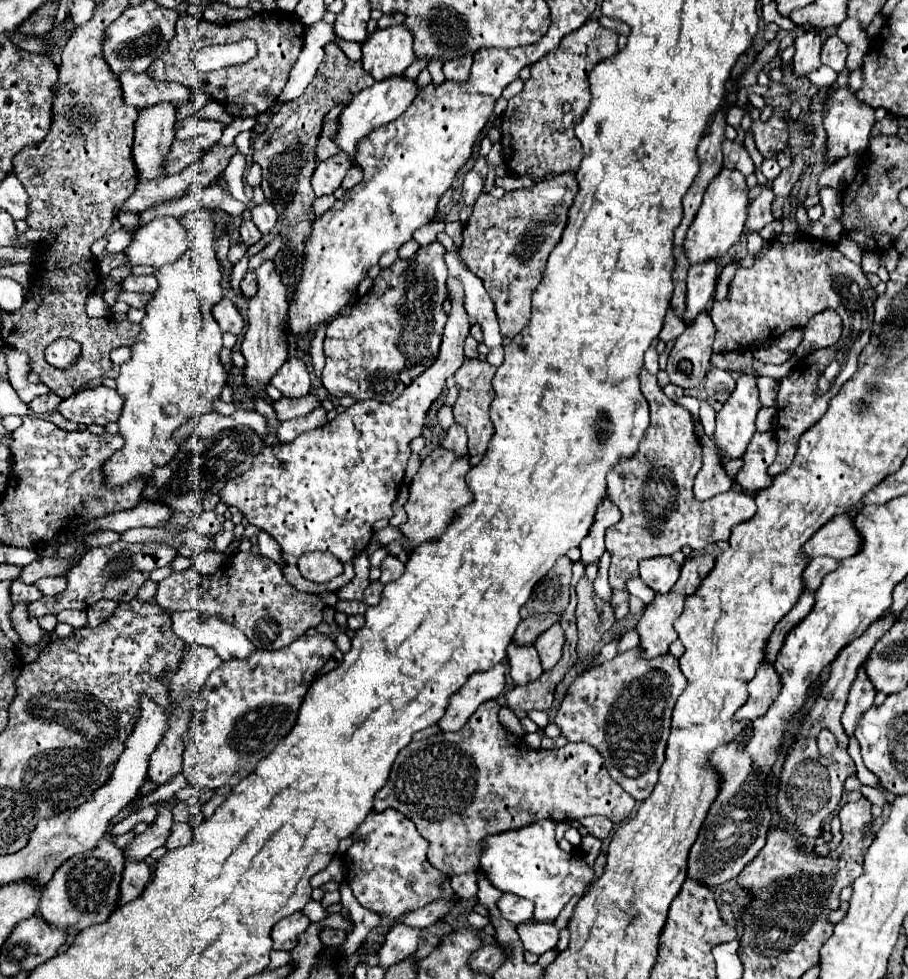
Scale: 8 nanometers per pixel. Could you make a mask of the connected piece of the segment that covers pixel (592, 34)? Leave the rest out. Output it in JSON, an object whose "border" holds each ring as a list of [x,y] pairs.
{"border":[[[595,19],[581,25],[575,33],[563,37],[559,49],[541,57],[531,65],[531,77],[519,95],[509,99],[507,111],[501,117],[501,147],[505,167],[515,177],[543,179],[547,173],[559,175],[577,171],[583,151],[581,143],[573,133],[577,123],[573,113],[585,113],[589,95],[589,73],[591,69],[617,53],[617,33],[601,27]]]}

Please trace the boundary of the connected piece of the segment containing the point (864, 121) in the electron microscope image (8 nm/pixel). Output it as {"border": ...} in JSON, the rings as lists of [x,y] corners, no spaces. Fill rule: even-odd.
{"border":[[[831,89],[827,91],[827,109],[823,117],[823,127],[829,137],[827,159],[837,161],[845,155],[855,155],[865,151],[873,125],[875,125],[875,109],[871,109],[871,105],[863,105],[863,101],[855,101],[853,91],[849,89],[837,89],[835,93],[831,93]]]}

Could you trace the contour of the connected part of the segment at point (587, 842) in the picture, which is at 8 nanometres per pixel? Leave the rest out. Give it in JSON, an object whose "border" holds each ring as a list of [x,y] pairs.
{"border":[[[587,834],[582,837],[581,846],[586,853],[585,860],[587,861],[587,863],[589,863],[589,865],[594,865],[595,860],[601,849],[602,841],[590,834]]]}

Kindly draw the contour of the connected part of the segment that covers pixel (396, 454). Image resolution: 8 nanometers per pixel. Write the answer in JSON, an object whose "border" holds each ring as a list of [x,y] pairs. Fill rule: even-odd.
{"border":[[[457,277],[447,279],[447,291],[449,291],[449,301],[453,305],[445,331],[443,331],[443,343],[439,357],[435,359],[435,365],[419,375],[393,403],[379,403],[379,401],[357,401],[351,405],[347,411],[337,415],[331,423],[307,431],[299,435],[295,441],[285,443],[285,445],[273,445],[273,447],[263,447],[263,451],[255,457],[253,467],[227,481],[223,487],[221,501],[227,505],[237,507],[251,525],[259,527],[261,531],[267,531],[283,551],[283,559],[287,567],[283,569],[283,575],[287,581],[291,581],[293,587],[297,587],[303,593],[319,593],[319,591],[337,591],[345,583],[351,581],[353,573],[353,557],[359,555],[365,545],[369,543],[373,535],[373,523],[379,519],[389,519],[393,515],[393,501],[399,493],[399,487],[403,483],[407,459],[411,455],[409,441],[421,435],[421,429],[425,425],[425,415],[431,407],[431,403],[441,395],[445,389],[445,381],[453,377],[453,373],[463,365],[465,355],[463,355],[463,343],[469,335],[469,315],[465,311],[465,291],[463,283]],[[307,551],[329,551],[333,553],[341,563],[343,563],[343,573],[335,577],[335,581],[327,583],[313,583],[305,579],[299,569],[297,561],[303,553]]]}

